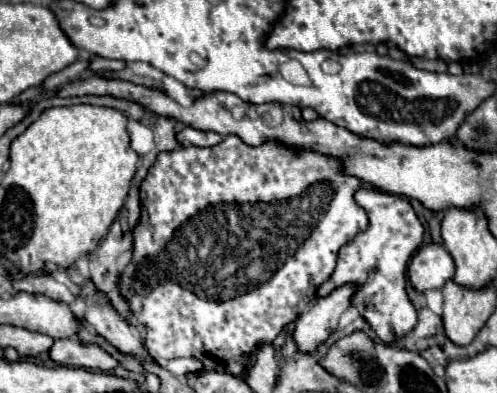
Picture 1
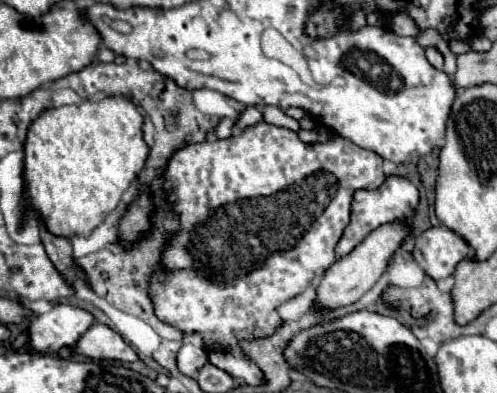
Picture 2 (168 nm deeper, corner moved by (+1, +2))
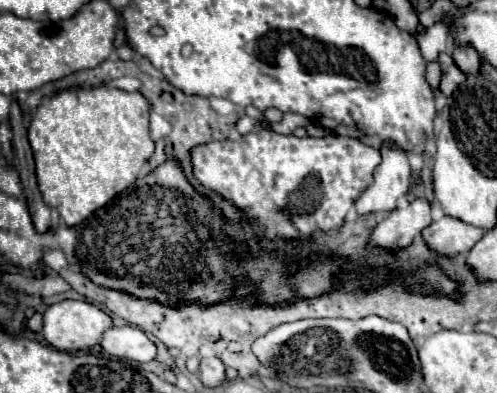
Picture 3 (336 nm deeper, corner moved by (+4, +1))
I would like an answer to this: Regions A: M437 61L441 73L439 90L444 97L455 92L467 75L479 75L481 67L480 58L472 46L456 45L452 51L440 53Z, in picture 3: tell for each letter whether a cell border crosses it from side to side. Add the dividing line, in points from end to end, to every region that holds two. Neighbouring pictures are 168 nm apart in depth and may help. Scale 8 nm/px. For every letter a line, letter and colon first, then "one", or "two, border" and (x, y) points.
A: two, border (450, 52), (451, 59), (466, 75)

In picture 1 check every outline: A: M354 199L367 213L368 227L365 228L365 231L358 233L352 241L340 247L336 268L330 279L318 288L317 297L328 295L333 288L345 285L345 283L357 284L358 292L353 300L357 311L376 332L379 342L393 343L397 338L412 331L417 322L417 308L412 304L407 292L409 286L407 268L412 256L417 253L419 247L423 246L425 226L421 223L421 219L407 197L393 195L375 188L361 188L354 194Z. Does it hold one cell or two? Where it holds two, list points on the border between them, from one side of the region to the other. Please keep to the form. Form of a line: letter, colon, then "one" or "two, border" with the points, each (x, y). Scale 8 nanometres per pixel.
A: one

